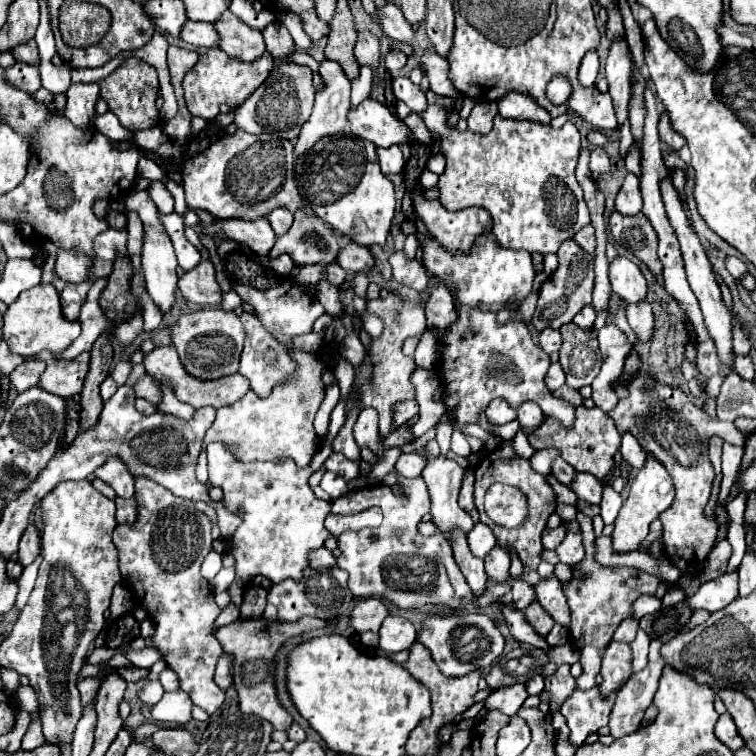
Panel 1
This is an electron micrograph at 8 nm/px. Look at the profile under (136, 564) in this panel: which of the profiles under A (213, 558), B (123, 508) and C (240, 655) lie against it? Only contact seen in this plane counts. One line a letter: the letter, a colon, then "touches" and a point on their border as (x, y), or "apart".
A: touches (201, 565)
B: touches (137, 513)
C: touches (218, 641)

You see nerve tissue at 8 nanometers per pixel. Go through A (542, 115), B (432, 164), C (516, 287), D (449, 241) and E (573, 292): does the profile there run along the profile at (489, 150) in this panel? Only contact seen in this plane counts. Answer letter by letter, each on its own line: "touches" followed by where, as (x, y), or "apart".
A: touches (523, 119)
B: touches (445, 162)
C: touches (508, 248)
D: touches (468, 206)
E: touches (562, 244)

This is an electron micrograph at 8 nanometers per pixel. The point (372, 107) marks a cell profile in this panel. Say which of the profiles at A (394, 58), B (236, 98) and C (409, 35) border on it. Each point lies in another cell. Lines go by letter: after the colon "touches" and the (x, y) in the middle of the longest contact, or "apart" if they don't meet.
A: apart
B: apart
C: apart

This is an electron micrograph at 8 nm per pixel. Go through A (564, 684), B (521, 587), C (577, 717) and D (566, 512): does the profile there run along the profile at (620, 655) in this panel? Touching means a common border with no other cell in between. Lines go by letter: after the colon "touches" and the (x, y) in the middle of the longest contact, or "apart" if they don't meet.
A: apart
B: apart
C: touches (606, 695)
D: apart

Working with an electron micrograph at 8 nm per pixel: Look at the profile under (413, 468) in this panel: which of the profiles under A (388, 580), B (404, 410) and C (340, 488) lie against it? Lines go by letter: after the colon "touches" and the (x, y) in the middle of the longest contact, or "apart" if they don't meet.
A: touches (407, 477)
B: apart
C: apart

